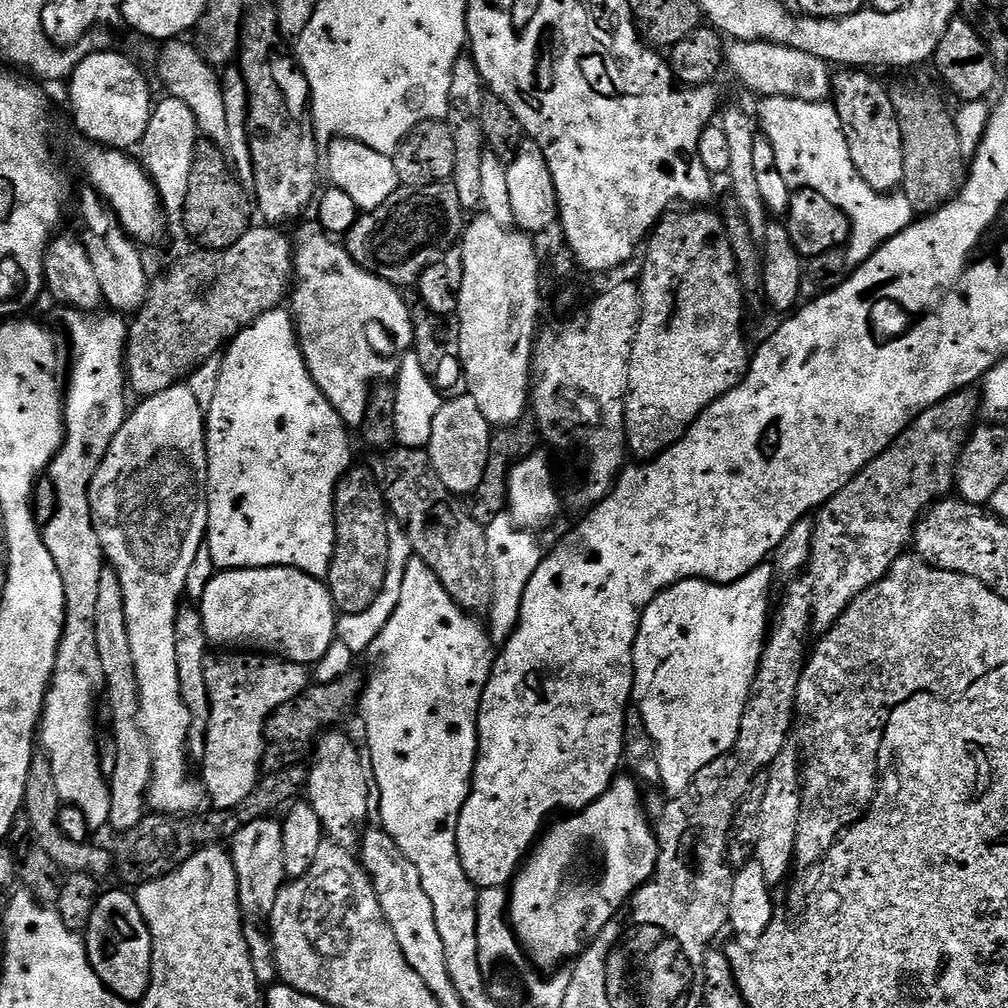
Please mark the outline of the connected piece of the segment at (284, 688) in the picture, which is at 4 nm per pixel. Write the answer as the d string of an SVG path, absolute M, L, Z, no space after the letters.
M216 650L205 657L204 674L210 716L208 733L204 735L202 788L207 799L212 799L213 809L236 810L262 775L260 759L266 756L264 723L281 706L303 696L310 687L310 672L303 664L271 654Z

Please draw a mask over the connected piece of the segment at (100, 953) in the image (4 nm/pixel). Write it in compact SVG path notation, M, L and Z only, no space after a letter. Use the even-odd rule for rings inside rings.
M101 891L97 895L86 929L86 943L88 960L101 982L116 996L129 1002L139 1002L150 982L152 939L131 891Z

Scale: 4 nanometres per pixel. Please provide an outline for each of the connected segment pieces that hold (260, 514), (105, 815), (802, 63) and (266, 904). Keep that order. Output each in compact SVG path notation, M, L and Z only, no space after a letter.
M276 314L269 315L263 323L257 322L242 332L235 333L234 339L227 345L228 357L224 360L224 369L221 370L220 386L216 392L214 408L206 412L206 439L208 442L208 534L206 546L198 550L198 558L194 558L190 570L186 574L184 591L187 599L199 602L204 599L204 591L212 577L217 575L218 569L231 570L234 568L296 568L305 572L307 576L317 578L327 577L330 570L332 555L336 549L336 515L334 514L334 498L336 487L345 472L353 467L352 440L348 437L349 425L338 414L322 390L316 385L308 362L304 358L304 349L297 333L288 328L276 328L280 320Z
M112 314L109 320L92 320L96 318L82 318L86 320L76 320L72 324L72 356L70 360L70 375L66 380L66 403L64 406L64 418L66 421L66 435L64 438L64 445L60 447L60 452L52 459L50 465L50 475L57 488L57 512L54 518L48 525L42 528L42 535L44 537L44 545L46 550L50 550L50 558L54 558L54 566L58 566L58 574L62 578L62 586L64 587L64 597L66 598L66 606L64 607L64 633L60 639L58 646L58 654L56 655L56 665L52 671L52 682L48 685L48 692L44 696L44 711L40 717L38 725L38 740L44 743L43 751L46 753L52 773L54 774L54 786L58 786L58 794L64 804L73 804L78 806L78 810L82 810L82 814L86 814L86 822L89 829L96 830L96 828L109 827L108 819L110 818L110 810L112 809L112 789L110 787L109 777L102 770L100 765L100 748L96 744L96 728L92 725L92 715L96 712L96 695L101 695L102 685L104 684L104 675L102 674L102 662L98 658L98 642L94 638L94 609L98 606L98 582L102 580L102 574L106 570L106 557L104 555L104 547L100 545L100 539L96 533L96 527L92 521L92 507L90 506L90 498L88 491L92 485L94 474L98 470L98 466L102 462L102 458L106 454L106 450L110 450L110 442L114 442L114 434L118 434L118 430L124 424L126 415L126 407L124 408L124 388L126 392L126 352L125 344L128 339L128 324L123 320L123 315Z
M733 39L726 48L726 64L745 84L749 93L757 97L795 96L799 100L829 99L834 88L833 73L828 73L830 64L827 60L810 54L806 50L791 48L785 44L772 44L769 40Z
M274 818L241 823L236 836L230 840L232 864L236 868L236 881L240 883L240 906L249 917L269 915L272 902L286 876L282 850L284 826L279 819L272 819Z

